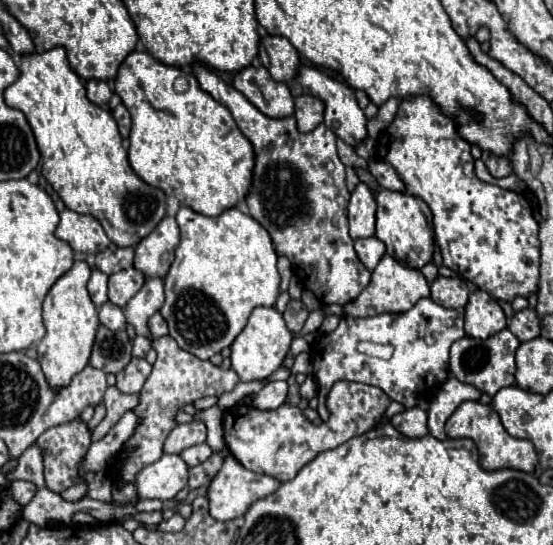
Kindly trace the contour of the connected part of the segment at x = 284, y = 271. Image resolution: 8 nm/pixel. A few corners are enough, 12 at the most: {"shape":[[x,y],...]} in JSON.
{"shape":[[285,257],[279,259],[281,291],[287,291],[291,281],[291,263]]}

